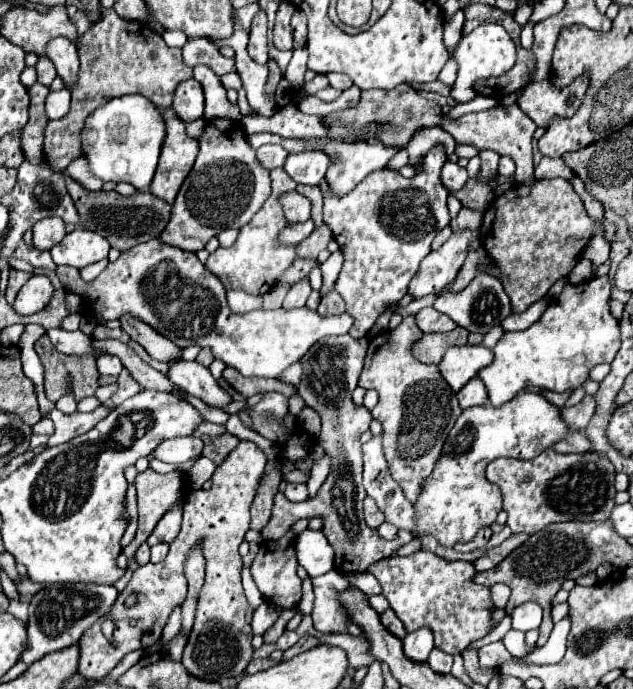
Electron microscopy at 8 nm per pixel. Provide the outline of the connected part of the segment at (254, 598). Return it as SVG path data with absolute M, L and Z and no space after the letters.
M245 566L242 568L241 579L247 601L248 603L250 603L250 606L255 610L264 602L264 597L253 581L250 568Z

